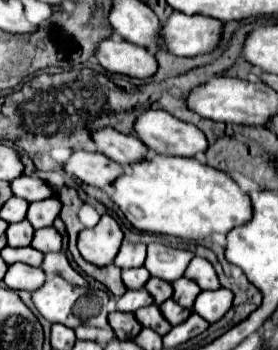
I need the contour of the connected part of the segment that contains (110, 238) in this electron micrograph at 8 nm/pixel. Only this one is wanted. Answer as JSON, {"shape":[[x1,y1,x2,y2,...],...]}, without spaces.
{"shape":[[102,215,100,223,92,229,84,229,78,235,80,255,98,267,106,267,114,261,122,243,122,231,110,215]]}

